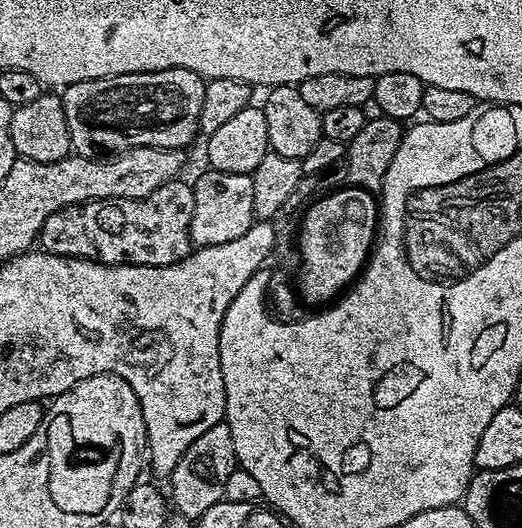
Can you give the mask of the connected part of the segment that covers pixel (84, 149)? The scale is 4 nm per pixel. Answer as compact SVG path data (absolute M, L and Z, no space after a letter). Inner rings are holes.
M169 66L166 70L156 70L155 72L143 72L142 74L124 74L123 76L111 76L110 78L100 78L99 80L83 80L79 84L71 84L64 87L63 93L60 95L63 104L63 112L67 116L67 128L71 132L71 144L73 150L80 157L95 158L99 152L105 156L116 156L134 146L154 146L155 148L171 148L172 150L180 150L188 147L188 142L193 137L198 137L201 125L199 124L200 113L203 112L203 92L205 91L206 79L196 74L194 70L187 68L175 68Z

